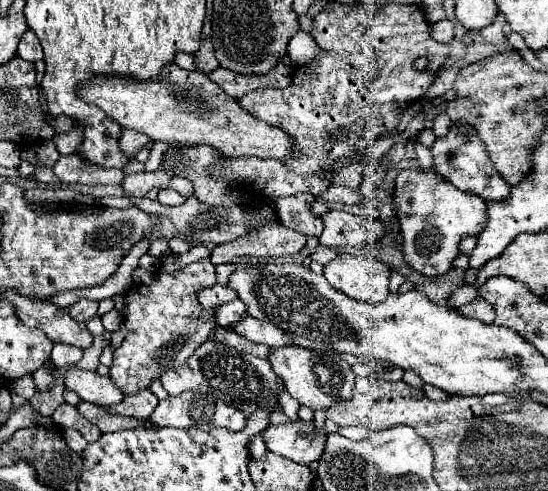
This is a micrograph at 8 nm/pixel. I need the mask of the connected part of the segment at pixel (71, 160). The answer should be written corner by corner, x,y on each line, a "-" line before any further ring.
77,153
59,157
55,163
55,175
63,183
83,183
83,185
99,185
99,183
121,183
121,169
103,169
89,165

